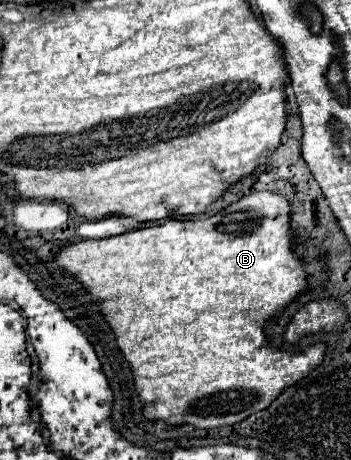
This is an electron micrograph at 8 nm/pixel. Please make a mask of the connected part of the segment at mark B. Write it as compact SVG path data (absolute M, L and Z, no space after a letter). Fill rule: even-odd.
M251 192L247 196L241 196L237 202L231 204L231 226L221 228L217 224L217 218L207 218L207 220L165 220L155 226L147 226L141 230L133 230L127 234L103 238L103 240L81 240L77 244L67 246L59 256L57 264L77 278L79 282L85 284L87 292L93 298L99 298L99 306L103 314L107 316L115 336L117 344L125 356L125 360L133 366L133 378L137 392L141 400L145 402L145 416L151 420L163 420L167 424L193 424L199 428L217 428L217 426L227 426L241 422L249 418L251 414L269 408L269 404L289 386L297 384L303 380L309 372L313 372L323 360L325 360L325 350L327 346L321 342L315 342L309 346L305 352L287 352L287 350L275 350L269 346L265 338L265 324L267 320L273 320L281 310L285 310L299 294L309 290L307 282L307 272L303 268L303 260L299 254L295 254L293 242L291 242L291 206L289 200L277 192Z

